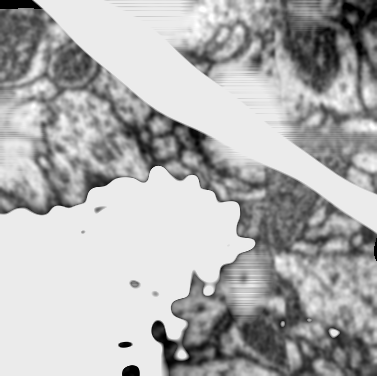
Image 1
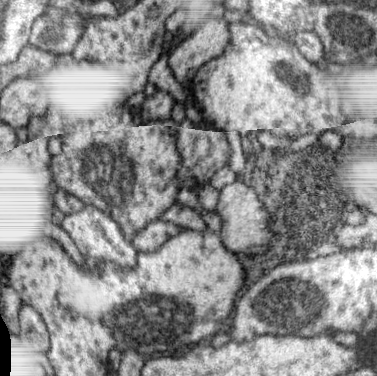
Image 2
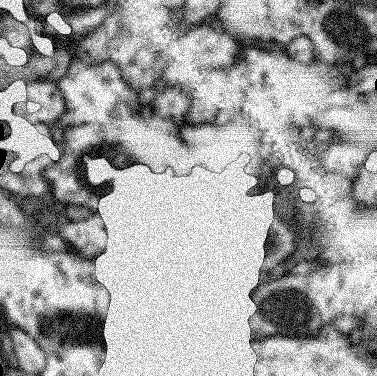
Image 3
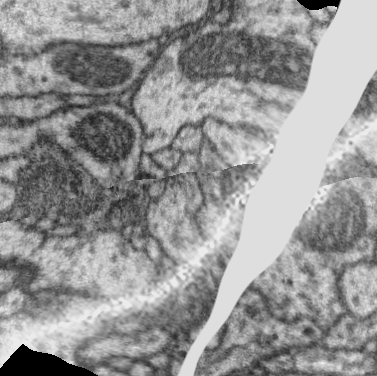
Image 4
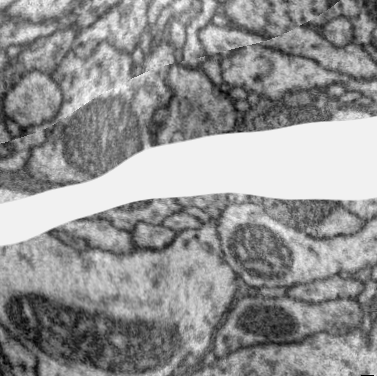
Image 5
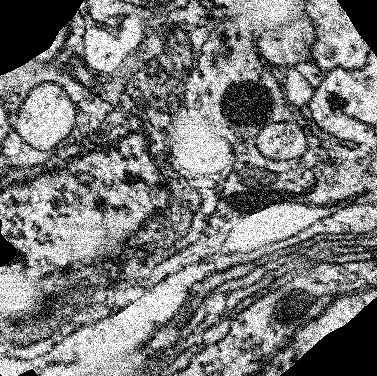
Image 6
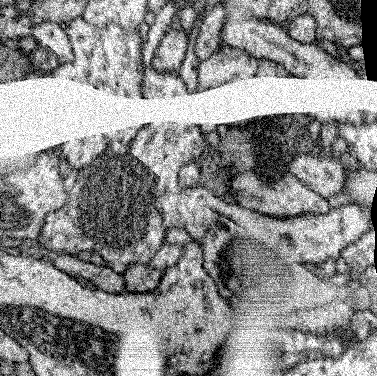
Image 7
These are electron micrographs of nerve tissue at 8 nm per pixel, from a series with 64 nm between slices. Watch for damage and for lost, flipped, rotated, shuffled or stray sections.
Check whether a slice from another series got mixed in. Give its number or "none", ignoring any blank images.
6

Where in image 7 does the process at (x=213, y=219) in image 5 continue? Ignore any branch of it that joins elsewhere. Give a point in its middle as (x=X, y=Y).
(x=175, y=236)

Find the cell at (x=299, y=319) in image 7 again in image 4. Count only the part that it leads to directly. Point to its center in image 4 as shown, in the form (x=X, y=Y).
(x=28, y=108)

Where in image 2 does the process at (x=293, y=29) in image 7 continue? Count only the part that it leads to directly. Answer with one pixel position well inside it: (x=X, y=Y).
(x=309, y=44)

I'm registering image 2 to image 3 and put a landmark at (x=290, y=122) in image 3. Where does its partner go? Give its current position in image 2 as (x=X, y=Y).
(x=271, y=121)

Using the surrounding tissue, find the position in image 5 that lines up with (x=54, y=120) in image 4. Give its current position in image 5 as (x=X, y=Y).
(x=305, y=269)

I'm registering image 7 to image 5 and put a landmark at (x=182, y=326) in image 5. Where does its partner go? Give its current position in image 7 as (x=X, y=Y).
(x=179, y=349)

